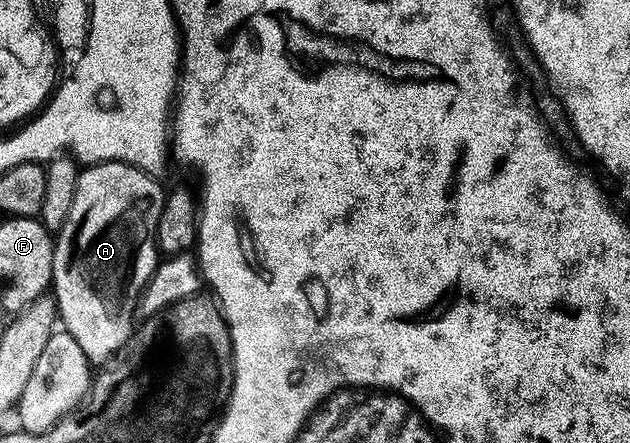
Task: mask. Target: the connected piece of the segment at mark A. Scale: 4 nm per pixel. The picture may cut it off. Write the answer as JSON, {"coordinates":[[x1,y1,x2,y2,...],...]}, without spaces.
{"coordinates":[[101,161,99,165,89,165,81,168,76,178,74,203,70,207,70,215,66,219,64,226,60,228,60,232,55,234,54,237,54,248,52,250,52,284,50,289,56,298,58,317,62,325,64,321,63,328,76,340,78,347,82,347,82,351,86,355,88,362,96,367,103,365,109,356,115,353,119,346,126,344,128,338,132,336,134,332,132,313,134,317,138,309,140,292,144,290,144,284,147,283,144,277,150,280,152,276,148,273,148,269,154,271,158,264,156,224,160,218,160,212,164,210,166,189,163,189,152,177,155,176,153,176,151,172,137,169,135,165,128,165,125,161]]}

